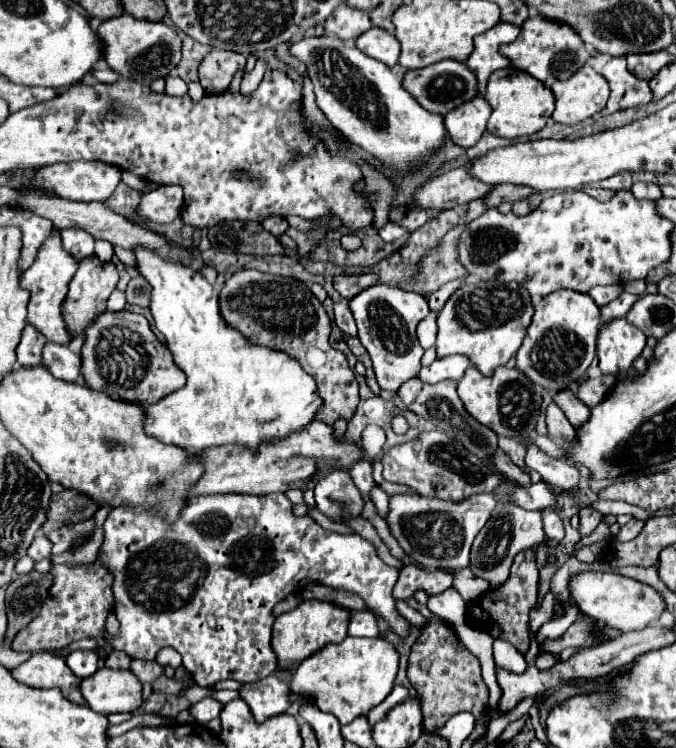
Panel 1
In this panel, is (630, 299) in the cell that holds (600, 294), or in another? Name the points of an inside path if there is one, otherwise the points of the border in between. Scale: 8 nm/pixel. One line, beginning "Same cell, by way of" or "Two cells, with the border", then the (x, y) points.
Two cells, with the border (600, 309), (603, 306), (609, 304), (609, 302), (616, 300), (624, 291)

